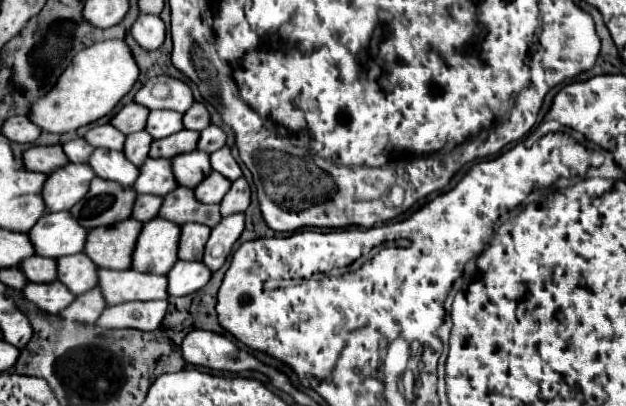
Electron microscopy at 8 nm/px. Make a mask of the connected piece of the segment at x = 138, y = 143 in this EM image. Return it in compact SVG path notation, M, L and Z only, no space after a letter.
M146 130L128 134L128 136L126 136L126 142L124 142L124 156L126 156L134 166L138 166L138 164L142 164L142 160L148 158L150 144L152 144L152 136L150 136Z

